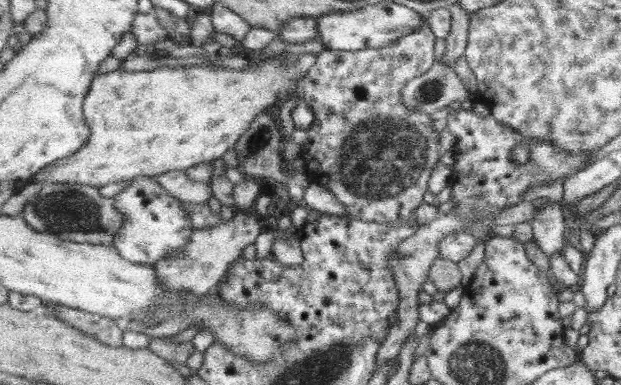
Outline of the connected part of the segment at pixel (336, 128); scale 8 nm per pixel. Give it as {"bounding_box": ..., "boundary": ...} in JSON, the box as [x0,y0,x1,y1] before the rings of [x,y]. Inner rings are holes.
{"bounding_box":[301,24,442,226],"boundary":[[[425,24],[419,25],[418,29],[415,29],[413,33],[406,34],[383,48],[358,51],[325,48],[318,54],[318,60],[301,82],[301,94],[303,94],[305,102],[314,114],[314,120],[307,129],[309,138],[303,146],[302,159],[304,160],[305,173],[311,181],[318,182],[321,186],[327,188],[341,204],[341,213],[351,218],[360,218],[365,222],[379,222],[379,224],[387,224],[387,226],[399,226],[399,222],[405,224],[405,222],[417,220],[419,206],[425,203],[424,197],[429,190],[429,176],[431,176],[435,164],[439,162],[442,153],[439,145],[439,133],[435,131],[433,120],[431,120],[429,114],[416,110],[416,108],[410,108],[410,106],[406,106],[405,102],[402,102],[402,90],[414,78],[429,72],[433,65],[438,62],[437,56],[435,56],[435,37],[435,33],[429,24]]]}

